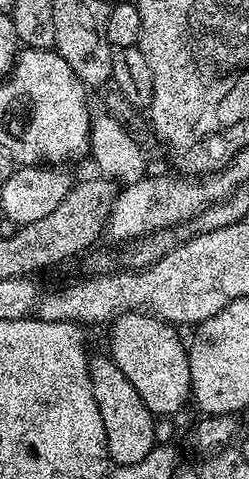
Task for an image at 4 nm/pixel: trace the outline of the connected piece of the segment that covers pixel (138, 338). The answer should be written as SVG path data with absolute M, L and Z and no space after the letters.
M143 310L141 311L124 311L120 315L115 315L112 322L109 324L110 330L110 348L108 354L113 359L114 364L120 369L120 373L124 373L124 377L128 377L128 381L132 381L132 389L136 389L136 393L140 393L140 401L144 401L144 405L150 410L150 414L155 417L174 417L177 416L177 411L185 405L186 402L191 402L192 390L190 388L190 356L188 354L187 344L182 344L182 339L178 336L179 328L172 323L166 323L163 319L157 318Z

